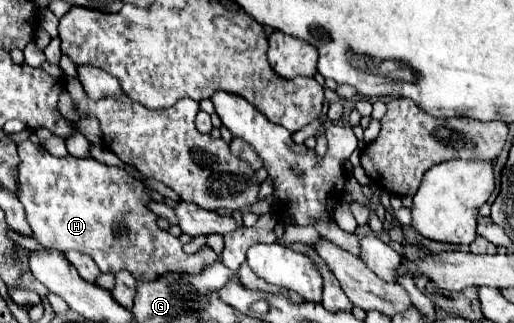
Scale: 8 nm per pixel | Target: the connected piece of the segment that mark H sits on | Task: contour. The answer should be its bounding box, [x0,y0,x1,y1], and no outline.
[17,141,277,281]

